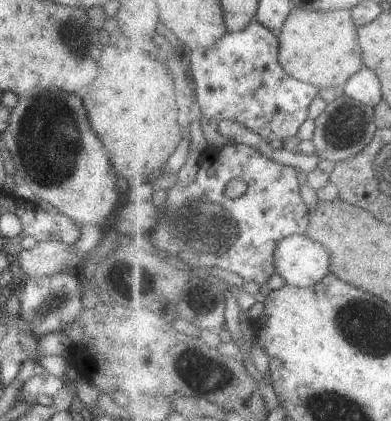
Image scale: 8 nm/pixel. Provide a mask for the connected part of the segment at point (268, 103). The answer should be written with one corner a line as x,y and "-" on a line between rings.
256,20
246,30
225,36
216,46
196,49
189,58
191,76
197,86
197,96
200,101
203,116
216,119
218,122
237,120
251,128
269,143
273,140
293,138
299,134
301,126
311,118
311,104
317,100
320,88
312,83
301,81
288,74
280,55
282,43
278,34

